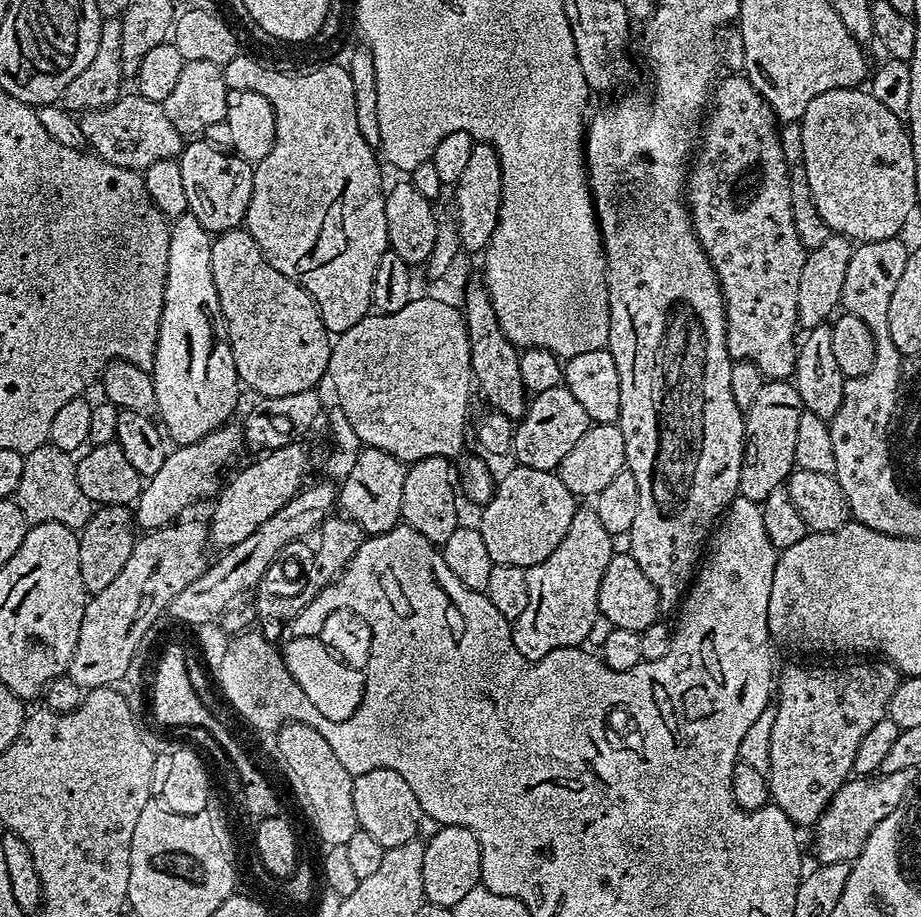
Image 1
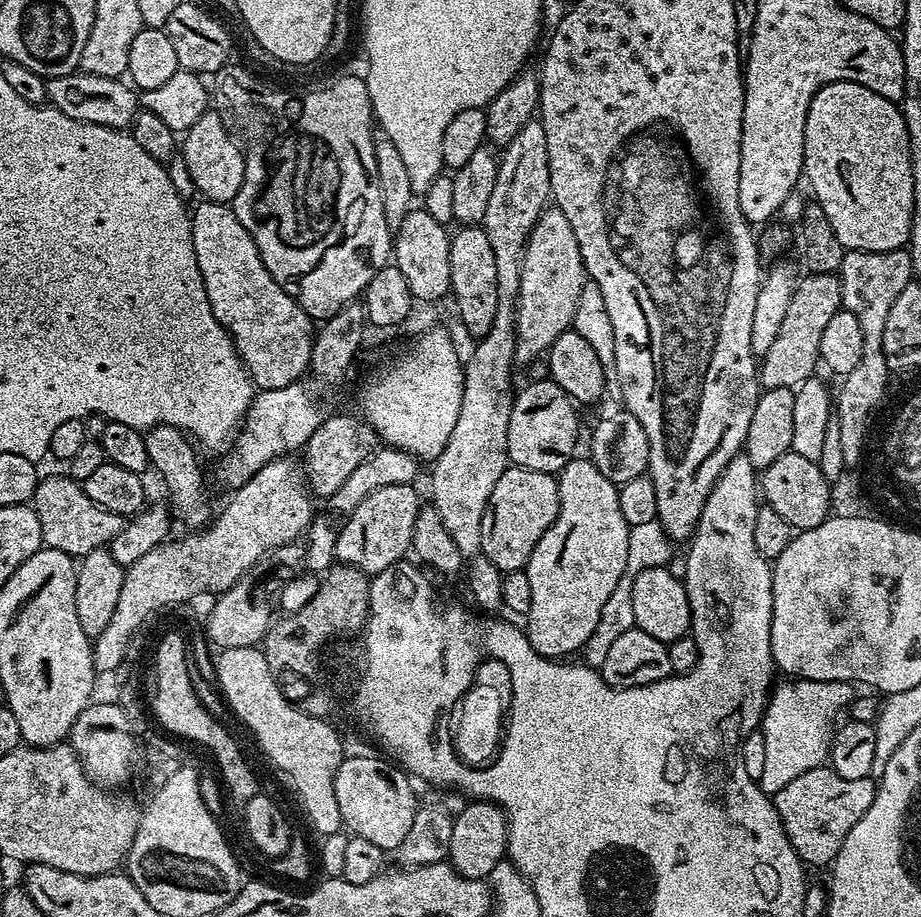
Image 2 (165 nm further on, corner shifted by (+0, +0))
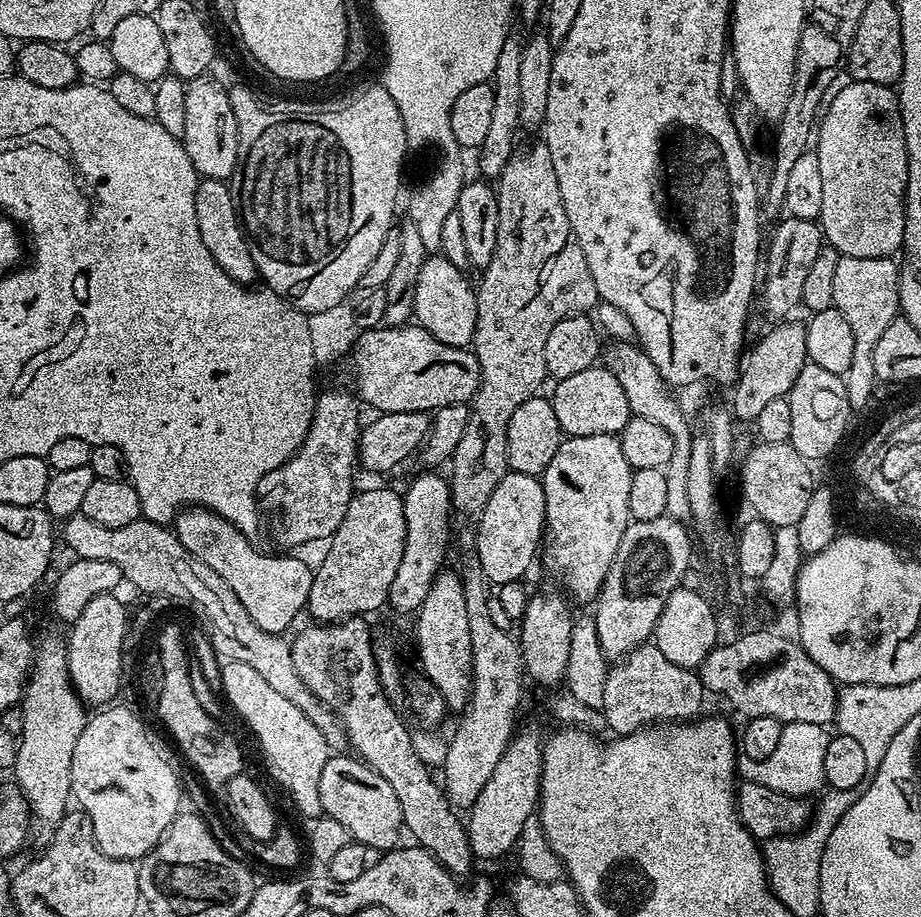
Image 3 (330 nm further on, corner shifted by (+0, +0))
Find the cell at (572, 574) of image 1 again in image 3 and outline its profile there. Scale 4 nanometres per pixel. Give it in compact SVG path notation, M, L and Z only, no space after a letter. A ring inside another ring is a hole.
M595 434L590 437L569 436L561 439L558 446L558 454L554 454L554 458L550 458L550 466L546 466L546 470L542 473L544 493L546 494L546 531L543 539L542 564L544 560L545 566L560 579L561 586L559 585L559 587L573 601L576 599L578 603L584 604L588 600L589 603L595 601L596 597L600 595L602 582L606 582L606 574L610 570L610 562L614 562L614 554L618 554L618 542L622 542L622 534L630 522L628 507L630 506L630 478L633 471L634 469L630 466L630 462L626 462L626 454L622 452L619 435Z

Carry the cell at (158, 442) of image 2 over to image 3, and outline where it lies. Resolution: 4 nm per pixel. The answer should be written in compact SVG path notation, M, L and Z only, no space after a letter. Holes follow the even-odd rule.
M199 506L179 509L174 521L174 531L178 542L182 542L182 546L186 546L186 550L190 550L194 558L198 558L198 562L206 562L206 566L210 566L210 570L214 570L214 574L218 574L218 578L222 578L222 582L226 582L226 586L230 586L230 590L238 594L238 602L242 602L246 614L250 614L250 619L262 626L262 630L273 634L287 633L286 630L295 622L296 615L307 609L314 568L311 563L308 565L302 557L296 556L300 554L267 556L252 545L253 541L242 530L238 530L238 526L234 526L218 513Z

